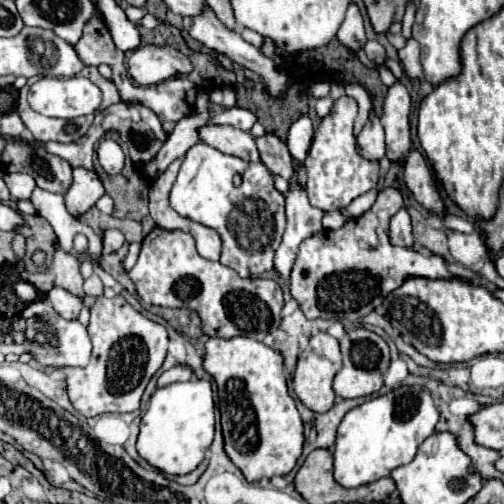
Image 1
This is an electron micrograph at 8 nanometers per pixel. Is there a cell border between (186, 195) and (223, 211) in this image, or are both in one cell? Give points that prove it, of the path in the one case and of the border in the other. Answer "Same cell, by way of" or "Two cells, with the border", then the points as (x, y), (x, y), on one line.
Same cell, by way of (209, 193)

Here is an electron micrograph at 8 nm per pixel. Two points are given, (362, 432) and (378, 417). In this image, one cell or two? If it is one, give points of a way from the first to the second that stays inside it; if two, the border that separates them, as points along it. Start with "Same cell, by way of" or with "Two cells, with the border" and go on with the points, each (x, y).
Same cell, by way of (370, 425)

